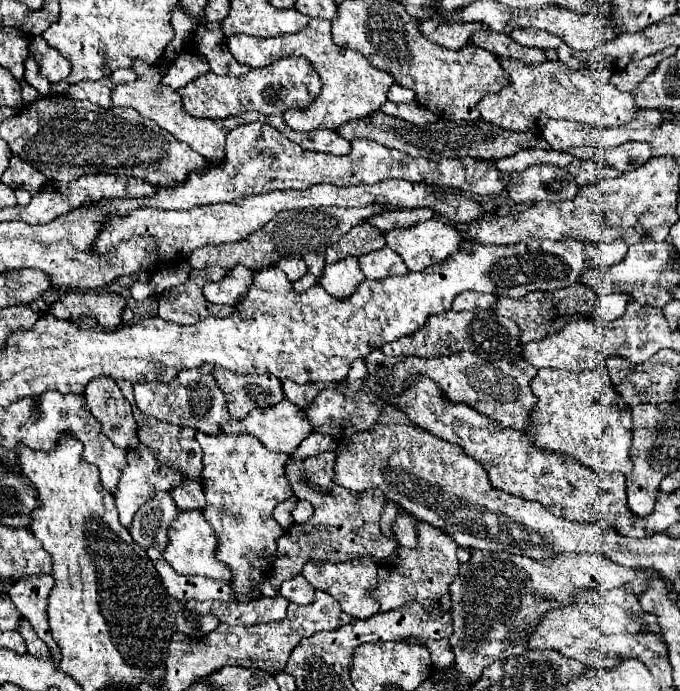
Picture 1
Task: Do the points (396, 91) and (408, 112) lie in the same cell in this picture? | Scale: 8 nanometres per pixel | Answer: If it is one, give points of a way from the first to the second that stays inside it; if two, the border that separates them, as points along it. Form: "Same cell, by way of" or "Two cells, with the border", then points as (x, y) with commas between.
Two cells, with the border (387, 101), (393, 102), (394, 104), (417, 102)

